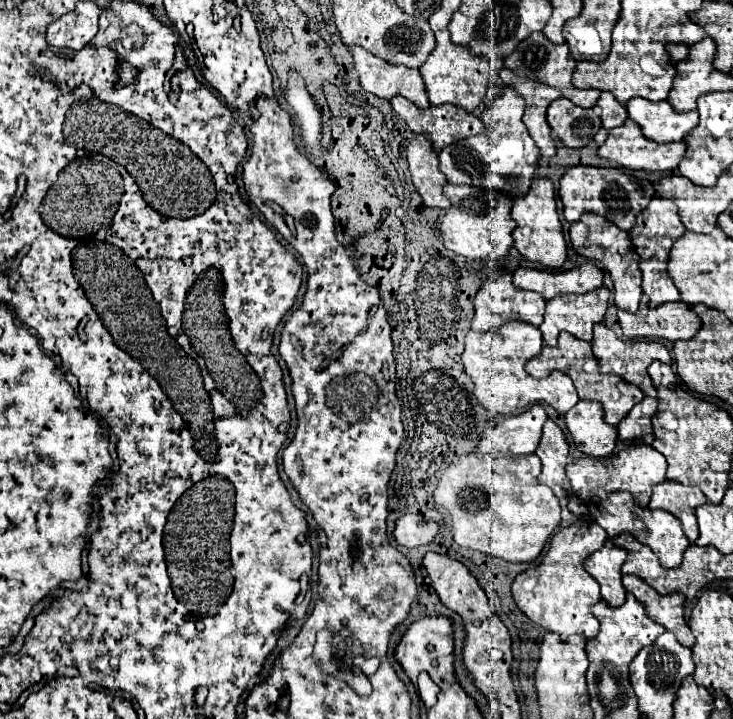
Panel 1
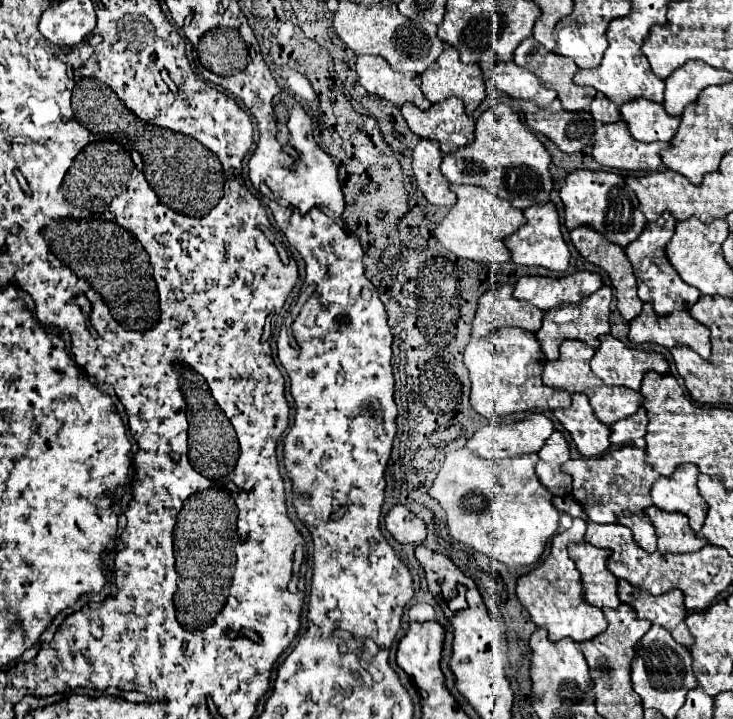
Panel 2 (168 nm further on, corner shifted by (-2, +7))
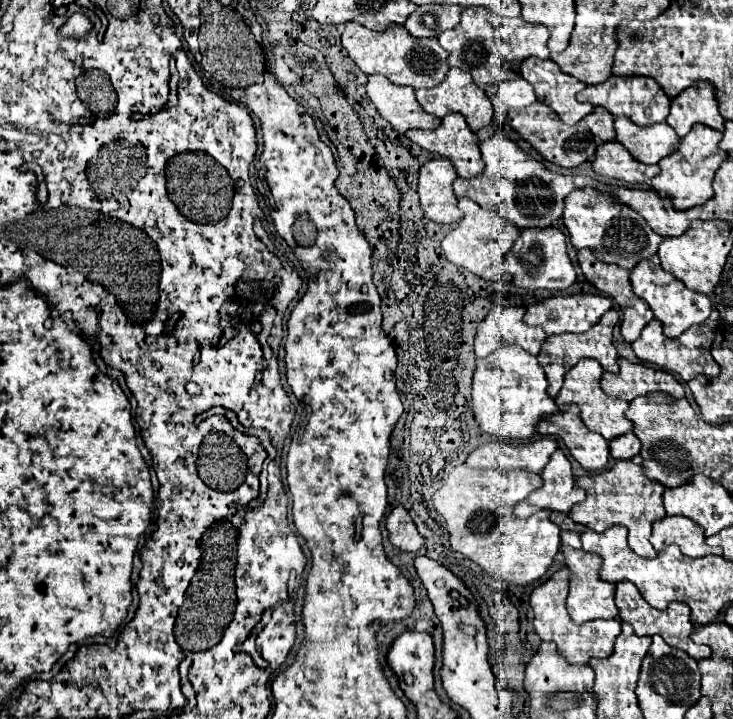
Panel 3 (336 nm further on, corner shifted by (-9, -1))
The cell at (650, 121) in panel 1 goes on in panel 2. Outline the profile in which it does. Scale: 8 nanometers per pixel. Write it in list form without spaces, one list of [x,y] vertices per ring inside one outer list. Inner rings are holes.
[[[645,98],[625,102],[619,112],[637,142],[669,142],[669,136],[675,136],[679,128],[679,118],[669,116],[663,104],[649,102]]]

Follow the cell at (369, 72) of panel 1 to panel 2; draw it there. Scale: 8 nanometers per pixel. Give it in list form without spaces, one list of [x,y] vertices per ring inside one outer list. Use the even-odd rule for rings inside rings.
[[[359,56],[357,74],[361,86],[369,94],[375,94],[399,108],[405,102],[411,102],[421,110],[427,110],[431,106],[419,88],[419,76],[395,72],[381,56]]]

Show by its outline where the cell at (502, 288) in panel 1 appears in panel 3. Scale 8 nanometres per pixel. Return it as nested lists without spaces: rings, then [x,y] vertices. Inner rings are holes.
[[[522,306],[492,308],[480,322],[480,328],[476,332],[476,356],[484,358],[508,344],[520,344],[526,352],[538,354],[542,342],[546,340],[546,332],[542,328],[532,328],[524,324],[524,312],[526,310]]]

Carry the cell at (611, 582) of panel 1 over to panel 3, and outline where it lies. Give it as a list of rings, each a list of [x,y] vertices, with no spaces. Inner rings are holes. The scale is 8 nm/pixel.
[[[560,546],[562,554],[564,554],[564,564],[570,568],[572,576],[570,576],[570,594],[566,600],[568,606],[568,614],[570,618],[578,624],[582,622],[590,622],[590,620],[612,620],[618,618],[618,608],[614,604],[614,594],[616,594],[616,586],[602,580],[600,578],[600,566],[602,566],[602,558],[592,554],[592,552],[584,552],[584,550],[574,550],[568,546]]]

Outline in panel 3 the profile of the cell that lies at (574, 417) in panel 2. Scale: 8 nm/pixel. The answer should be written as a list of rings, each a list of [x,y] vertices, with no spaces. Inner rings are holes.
[[[576,404],[562,406],[560,410],[562,412],[552,416],[552,420],[544,420],[544,424],[540,424],[540,434],[560,436],[584,470],[604,470],[610,460],[608,440],[584,424]]]

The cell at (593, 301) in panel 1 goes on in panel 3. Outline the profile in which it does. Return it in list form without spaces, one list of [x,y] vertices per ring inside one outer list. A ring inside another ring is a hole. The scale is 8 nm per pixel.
[[[608,310],[588,332],[584,334],[554,334],[554,336],[548,336],[542,344],[542,350],[538,354],[538,360],[540,364],[544,366],[544,372],[548,374],[548,382],[550,382],[550,396],[556,396],[556,392],[562,388],[562,380],[564,380],[564,374],[580,360],[580,358],[596,358],[604,370],[608,372],[618,372],[618,364],[616,364],[616,358],[618,358],[618,350],[616,346],[612,344],[612,330],[618,322],[618,312],[616,310]]]

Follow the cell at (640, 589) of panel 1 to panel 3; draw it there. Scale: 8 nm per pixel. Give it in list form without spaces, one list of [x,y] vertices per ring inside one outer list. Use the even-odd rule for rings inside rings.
[[[618,582],[616,584],[616,606],[620,610],[620,618],[624,622],[630,622],[634,626],[634,632],[638,636],[662,636],[670,646],[676,646],[680,650],[684,650],[688,656],[692,656],[694,660],[702,660],[710,654],[710,648],[708,646],[702,646],[702,644],[694,644],[690,634],[694,630],[694,624],[690,620],[690,608],[688,604],[684,602],[672,602],[668,604],[666,610],[656,610],[652,608],[638,592],[638,588],[632,584],[632,582]]]

